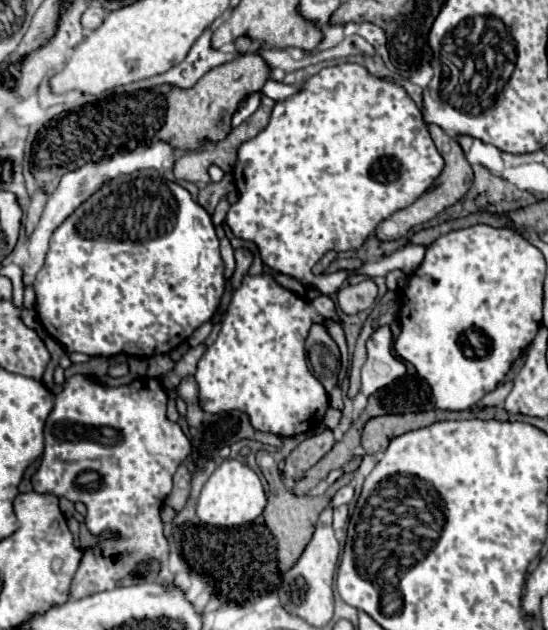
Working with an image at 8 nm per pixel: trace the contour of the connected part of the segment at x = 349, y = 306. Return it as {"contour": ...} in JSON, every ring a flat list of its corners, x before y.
{"contour":[[365,278,363,282,359,284,349,284,349,286,343,286,339,292,337,292,337,302,339,302,339,308,345,312,345,314,357,314,361,310,367,310,373,306,377,298,377,286,371,278]]}

